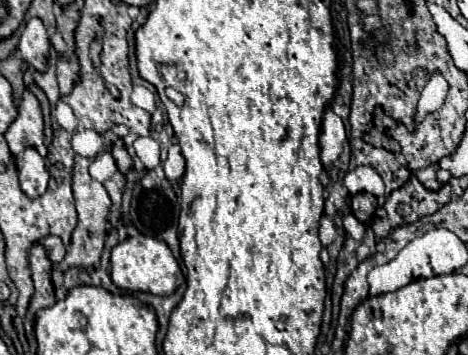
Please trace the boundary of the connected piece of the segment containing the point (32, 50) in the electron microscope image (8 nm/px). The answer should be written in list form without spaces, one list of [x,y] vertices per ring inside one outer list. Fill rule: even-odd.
[[[33,17],[27,21],[17,49],[19,49],[21,59],[27,65],[37,69],[39,73],[47,71],[47,57],[51,51],[51,43],[49,43],[49,37],[47,37],[47,31],[45,31],[41,19]]]

